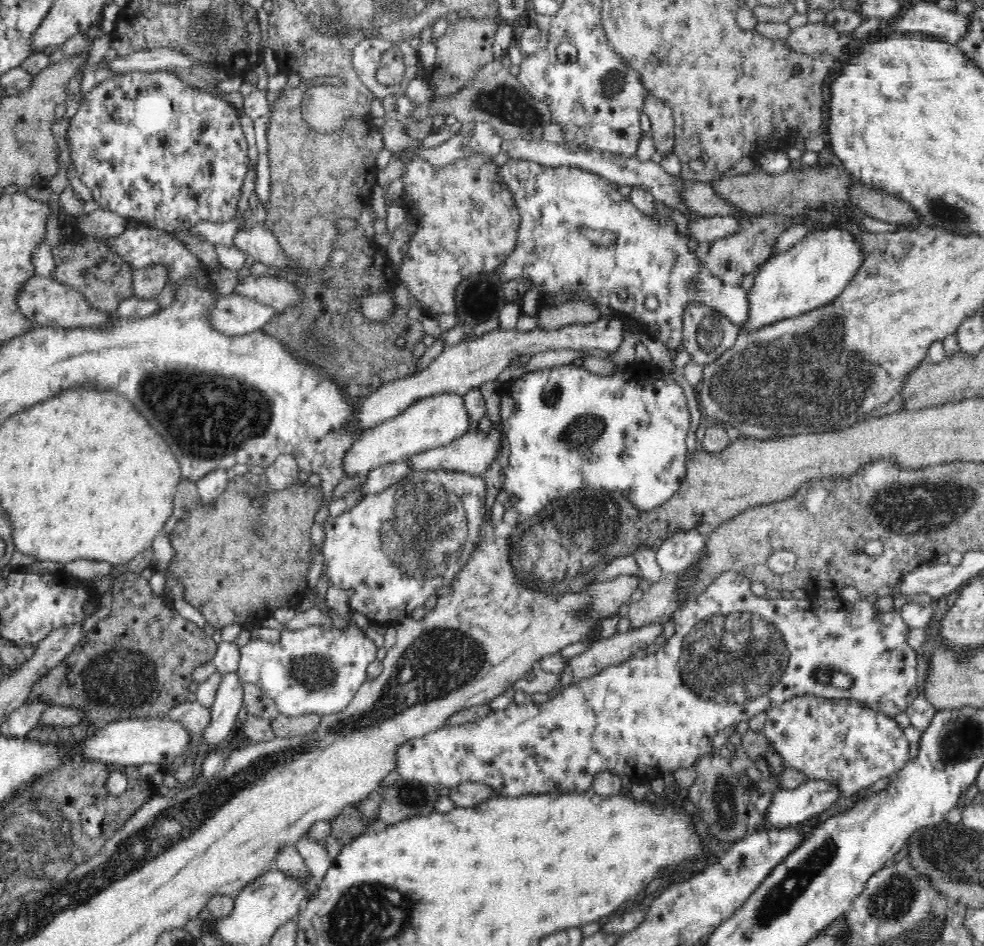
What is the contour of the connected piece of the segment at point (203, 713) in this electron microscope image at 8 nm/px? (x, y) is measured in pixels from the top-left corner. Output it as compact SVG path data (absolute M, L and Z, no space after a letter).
M197 701L181 703L167 716L172 717L172 719L178 719L178 721L184 721L184 723L188 725L192 736L196 734L196 744L198 744L198 746L204 746L202 740L202 738L204 738L204 732L206 732L206 728L212 724L211 708Z

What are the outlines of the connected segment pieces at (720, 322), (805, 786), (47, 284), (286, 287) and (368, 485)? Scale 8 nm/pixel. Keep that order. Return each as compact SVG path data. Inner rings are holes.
M706 301L686 303L681 317L681 348L685 348L692 361L699 366L716 360L718 355L731 347L740 330L738 325Z
M807 779L795 789L776 790L771 796L770 806L764 817L774 828L796 827L802 821L828 810L840 797L842 797L842 789L838 783L830 779Z
M32 275L21 282L15 294L15 308L24 318L27 318L42 327L81 327L88 325L105 325L110 318L110 314L97 312L85 300L76 289L53 279L40 275Z
M246 276L239 278L233 293L244 298L253 298L258 302L271 306L276 312L284 312L288 305L295 305L301 301L299 288L285 279L274 276Z
M408 461L393 462L384 464L368 474L360 486L361 494L379 493L392 485L396 485L402 478L413 472Z

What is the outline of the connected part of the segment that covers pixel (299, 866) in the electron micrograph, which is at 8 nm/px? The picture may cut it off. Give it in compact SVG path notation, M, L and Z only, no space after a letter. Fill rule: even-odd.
M284 847L276 856L275 867L280 869L284 874L295 878L304 888L306 899L312 898L318 894L320 881L310 872L310 867L297 851L296 847Z

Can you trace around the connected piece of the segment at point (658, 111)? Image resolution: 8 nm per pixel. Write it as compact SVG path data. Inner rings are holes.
M648 93L644 98L643 113L648 115L652 125L651 136L656 153L660 153L662 156L673 153L675 121L670 106L666 101Z

